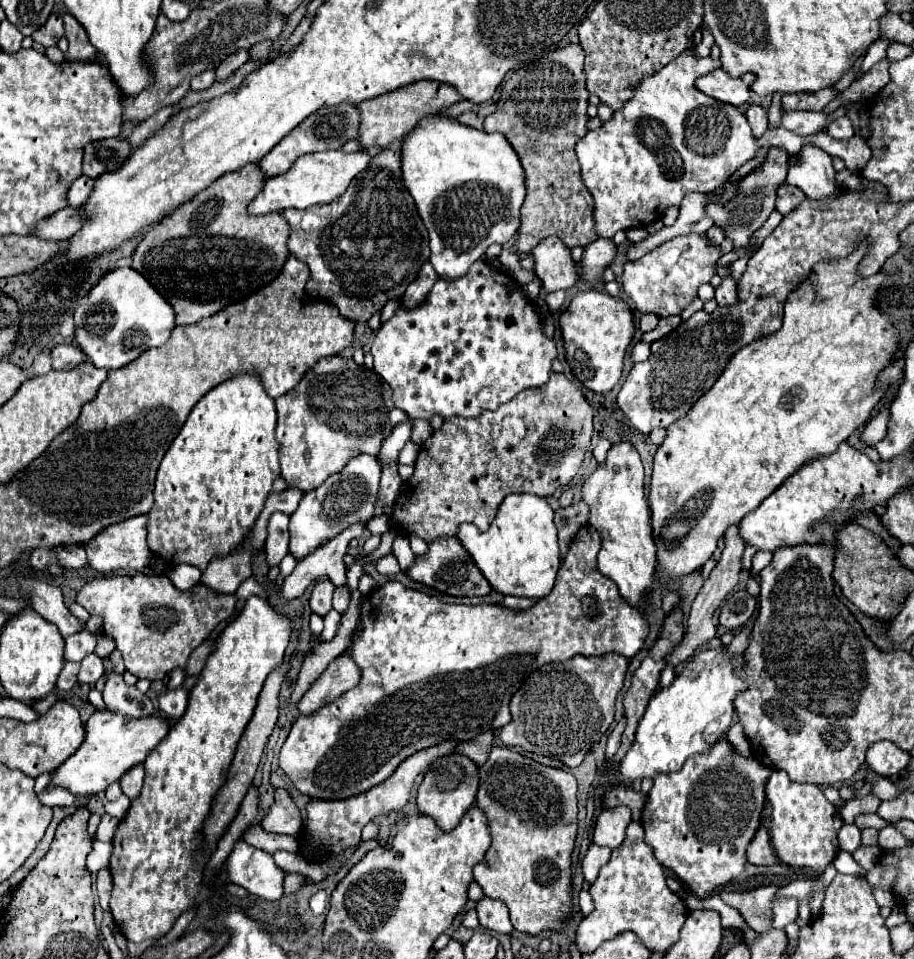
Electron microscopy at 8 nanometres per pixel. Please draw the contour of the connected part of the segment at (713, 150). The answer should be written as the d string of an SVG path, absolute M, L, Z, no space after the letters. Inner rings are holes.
M692 47L684 49L658 73L638 81L632 89L632 99L624 101L624 105L614 111L612 119L602 123L602 129L588 131L578 141L576 157L580 163L580 177L594 197L594 229L600 237L614 237L616 231L648 227L650 223L660 221L664 211L672 205L680 207L688 193L710 193L720 187L736 169L754 159L762 147L782 145L788 153L796 153L802 147L806 137L794 135L782 127L768 129L760 139L754 139L746 117L734 105L726 105L698 91L694 81L716 67L720 67L718 59L698 57ZM670 147L680 157L680 163L670 163Z

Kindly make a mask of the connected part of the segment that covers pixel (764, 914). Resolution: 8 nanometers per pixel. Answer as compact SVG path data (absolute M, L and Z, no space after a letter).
M768 885L768 887L760 887L754 891L746 891L746 893L720 891L718 895L722 901L738 909L752 929L768 931L772 929L770 927L770 903L778 889L780 889L778 885Z

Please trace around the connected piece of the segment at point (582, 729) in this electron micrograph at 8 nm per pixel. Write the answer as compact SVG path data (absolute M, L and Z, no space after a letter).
M618 653L598 657L574 655L562 663L548 663L534 671L510 701L512 721L498 731L506 747L520 747L578 767L614 721L616 697L622 691L628 659Z

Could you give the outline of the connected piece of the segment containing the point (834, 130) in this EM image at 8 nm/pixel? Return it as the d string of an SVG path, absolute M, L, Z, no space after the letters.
M840 117L840 119L836 119L828 125L828 135L832 139L838 139L838 141L840 139L850 139L854 135L854 127L850 125L848 117Z

